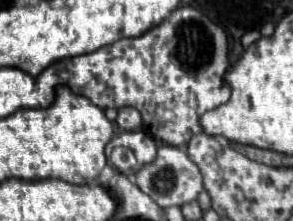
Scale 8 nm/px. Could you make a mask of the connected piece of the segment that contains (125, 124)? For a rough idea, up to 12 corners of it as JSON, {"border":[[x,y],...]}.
{"border":[[131,107],[119,109],[117,125],[125,131],[141,129],[141,115]]}

